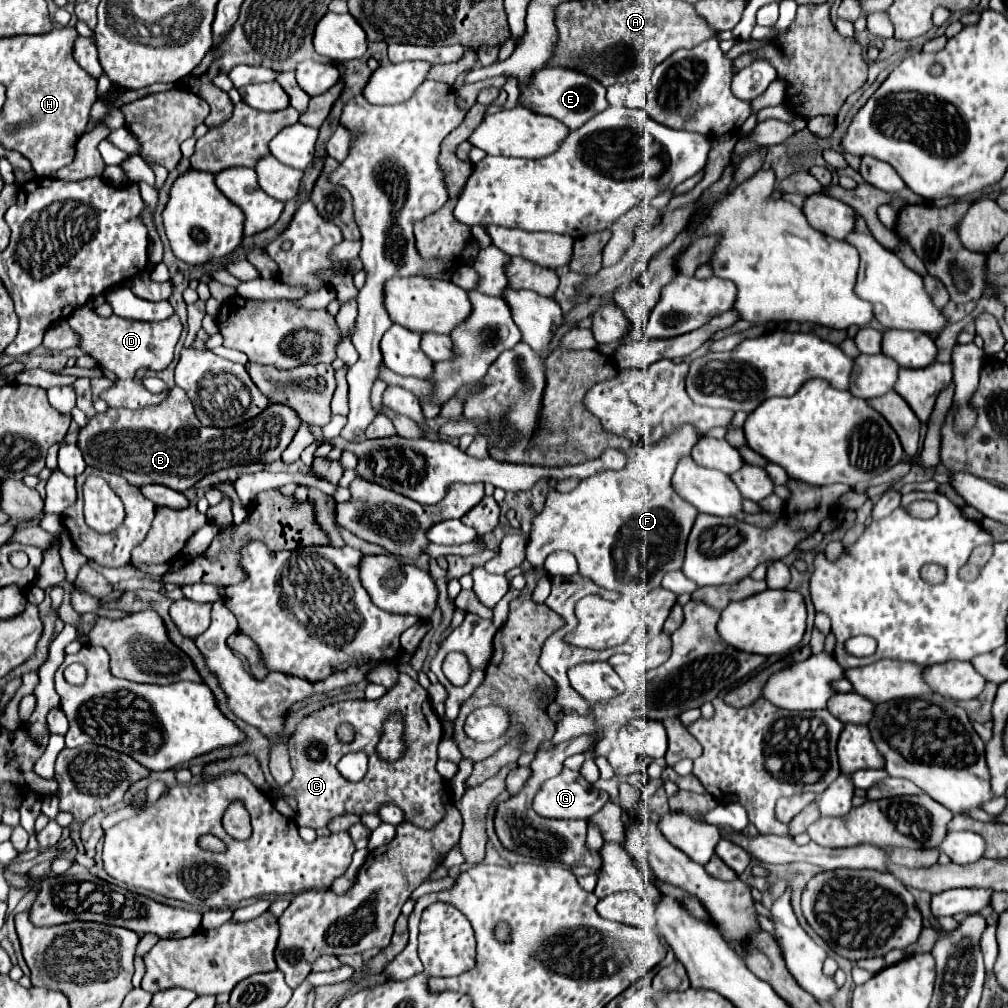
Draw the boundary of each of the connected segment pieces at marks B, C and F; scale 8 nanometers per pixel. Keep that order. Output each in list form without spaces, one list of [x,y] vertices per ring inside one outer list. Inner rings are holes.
[[[174,387],[164,405],[146,409],[108,409],[96,413],[86,427],[80,429],[78,447],[90,467],[122,475],[132,485],[160,483],[176,491],[186,491],[204,475],[232,465],[272,463],[290,445],[300,427],[300,417],[290,407],[268,405],[260,415],[234,427],[204,427],[188,395]]]
[[[400,673],[400,681],[392,689],[388,689],[384,697],[376,701],[348,699],[326,705],[304,717],[298,723],[296,731],[288,735],[288,753],[294,777],[290,779],[288,785],[274,791],[274,795],[294,797],[298,803],[298,813],[294,815],[294,821],[298,825],[308,825],[314,829],[326,827],[330,819],[340,815],[340,809],[342,815],[344,813],[362,815],[362,813],[376,813],[382,803],[396,803],[406,813],[406,821],[430,829],[444,817],[440,789],[446,785],[446,781],[434,769],[438,761],[436,751],[440,739],[442,739],[442,723],[430,705],[428,691],[422,689],[420,683],[408,677],[406,673]],[[388,713],[400,713],[400,717],[404,717],[408,753],[404,753],[400,761],[380,761],[380,755],[376,753],[376,741],[380,741],[382,725],[388,719]],[[342,721],[354,725],[356,729],[356,741],[350,745],[344,745],[336,739],[336,725]],[[352,751],[364,751],[368,753],[370,759],[368,771],[364,779],[358,783],[344,779],[336,769],[336,763],[342,759],[342,755]]]
[[[684,425],[676,431],[676,435],[668,435],[656,445],[634,445],[632,463],[628,463],[620,471],[602,471],[594,477],[588,477],[580,481],[578,487],[570,493],[550,491],[544,511],[532,519],[526,559],[532,567],[543,567],[546,557],[551,553],[570,551],[578,559],[580,575],[588,577],[598,587],[604,587],[608,591],[624,595],[630,593],[630,585],[634,583],[644,583],[642,593],[660,587],[664,573],[682,569],[686,539],[698,515],[698,511],[682,497],[678,497],[670,485],[676,463],[680,461],[680,457],[690,455],[698,439],[698,431],[692,425]]]

